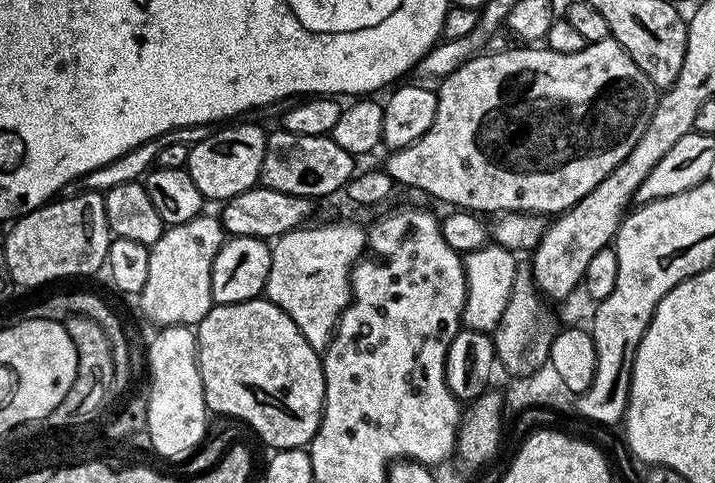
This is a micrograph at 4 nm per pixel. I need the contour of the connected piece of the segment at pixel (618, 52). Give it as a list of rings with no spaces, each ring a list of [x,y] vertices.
[[[613,38],[599,40],[593,44],[585,43],[584,48],[578,53],[558,53],[547,46],[516,46],[520,48],[508,48],[505,52],[492,52],[489,56],[477,54],[471,60],[466,61],[454,74],[445,76],[439,81],[435,89],[438,98],[438,110],[434,114],[434,122],[418,142],[414,142],[405,148],[397,148],[389,151],[388,161],[382,164],[384,171],[390,174],[390,178],[396,181],[397,185],[408,188],[417,188],[420,192],[425,192],[428,196],[433,196],[436,200],[441,200],[444,204],[452,204],[453,209],[467,210],[477,214],[492,212],[491,214],[503,214],[505,212],[530,212],[533,214],[559,214],[566,209],[572,208],[598,182],[638,146],[638,138],[642,138],[642,130],[650,126],[650,118],[656,109],[658,99],[658,89],[654,82],[648,80],[646,74],[635,65],[634,59],[630,54]]]

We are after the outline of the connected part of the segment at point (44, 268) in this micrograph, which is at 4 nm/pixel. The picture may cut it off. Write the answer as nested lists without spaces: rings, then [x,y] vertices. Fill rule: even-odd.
[[[78,192],[74,196],[53,199],[43,208],[23,213],[12,226],[2,244],[2,251],[6,254],[8,263],[8,275],[17,285],[25,284],[28,288],[34,287],[35,284],[48,284],[51,280],[60,280],[63,276],[88,276],[99,268],[101,271],[108,258],[108,247],[114,239],[106,222],[104,197],[99,192]]]

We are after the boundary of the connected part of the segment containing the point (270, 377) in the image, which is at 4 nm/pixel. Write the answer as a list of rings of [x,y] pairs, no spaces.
[[[267,298],[218,304],[194,331],[209,413],[245,420],[272,450],[311,445],[324,413],[324,362],[278,305]]]

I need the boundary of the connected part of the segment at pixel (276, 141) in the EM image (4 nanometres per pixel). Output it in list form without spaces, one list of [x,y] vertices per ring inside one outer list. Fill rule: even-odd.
[[[275,131],[267,133],[266,154],[262,158],[260,180],[265,188],[309,198],[328,196],[331,192],[339,193],[357,171],[357,161],[349,152],[342,150],[331,135],[307,136]]]

